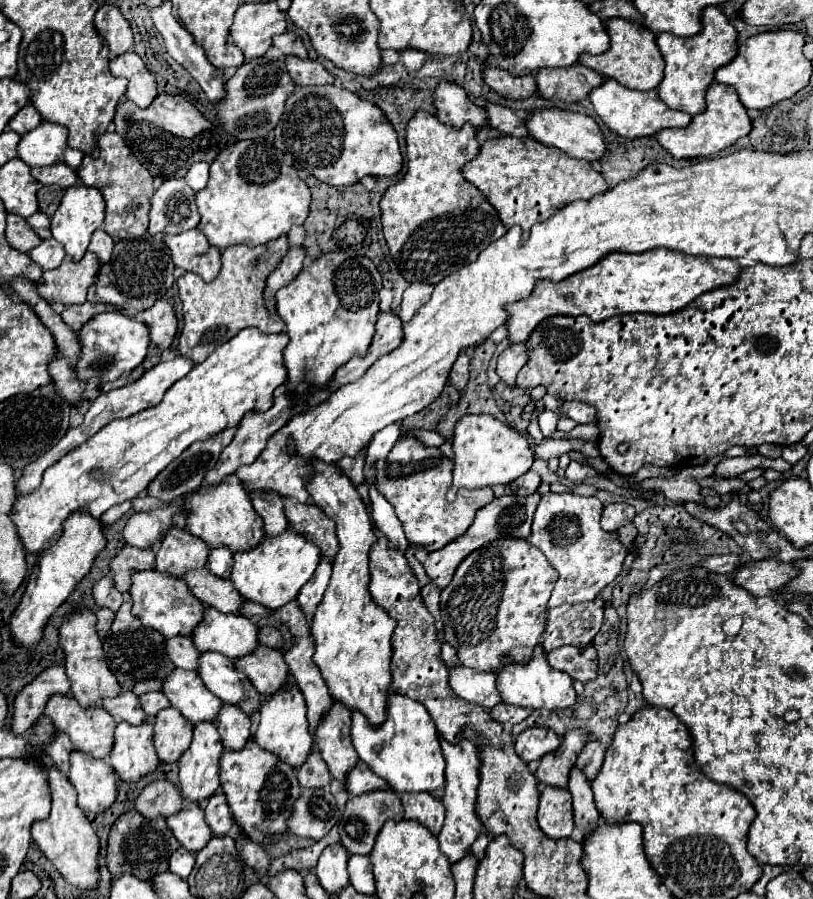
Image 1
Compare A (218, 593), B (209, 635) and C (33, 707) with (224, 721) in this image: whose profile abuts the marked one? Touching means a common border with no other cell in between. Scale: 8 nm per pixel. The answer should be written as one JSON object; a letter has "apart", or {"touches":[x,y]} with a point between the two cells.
{"A":"apart","B":"apart","C":"apart"}

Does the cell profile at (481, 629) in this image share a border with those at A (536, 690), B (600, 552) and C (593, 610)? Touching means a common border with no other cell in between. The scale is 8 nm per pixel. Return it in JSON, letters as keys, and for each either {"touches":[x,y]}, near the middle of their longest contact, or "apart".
{"A":{"touches":[518,663]},"B":{"touches":[549,563]},"C":{"touches":[545,626]}}

